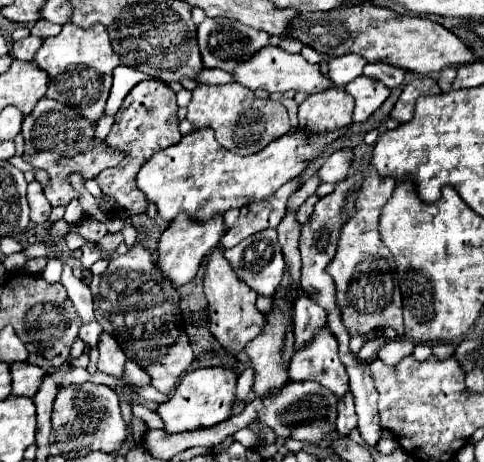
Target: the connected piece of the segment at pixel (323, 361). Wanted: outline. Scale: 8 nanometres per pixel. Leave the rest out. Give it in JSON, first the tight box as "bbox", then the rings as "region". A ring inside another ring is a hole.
{"bbox":[289,327,349,399],"region":[[[323,327],[315,339],[291,357],[289,381],[317,381],[331,389],[337,399],[349,391],[347,371],[337,357],[337,339]]]}

